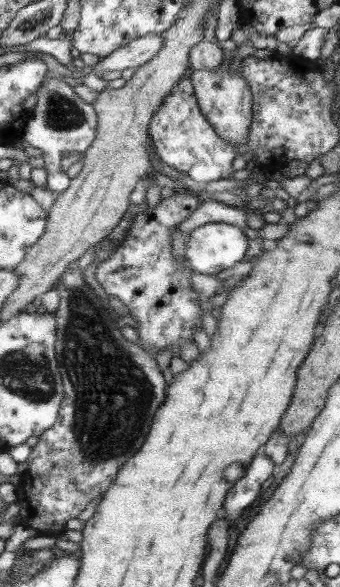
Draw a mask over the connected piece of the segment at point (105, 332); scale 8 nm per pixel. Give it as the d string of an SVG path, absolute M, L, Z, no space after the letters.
M72 263L67 266L67 272L63 273L64 277L58 281L58 286L55 286L57 292L60 294L60 305L58 305L58 310L54 313L59 324L58 340L56 341L55 349L62 369L66 399L60 407L58 420L50 429L39 436L37 445L32 447L27 460L28 470L21 475L20 484L17 486L18 492L20 493L16 504L21 507L22 512L18 520L19 524L35 528L40 534L59 535L62 531L66 530L67 523L72 518L76 518L82 511L86 510L86 507L92 500L103 496L108 491L108 486L112 486L115 483L115 479L118 477L120 470L123 469L124 464L127 464L127 461L131 460L139 452L140 448L142 448L142 444L146 442L146 436L148 436L150 426L152 426L152 418L155 418L155 414L159 412L160 405L163 405L166 400L166 380L164 380L166 374L160 372L158 364L152 360L149 352L144 352L144 348L140 344L134 344L126 340L122 333L120 333L120 328L116 326L116 320L106 310L106 302L102 302L92 292L92 288L86 286L82 274L83 270L77 267L76 263Z

